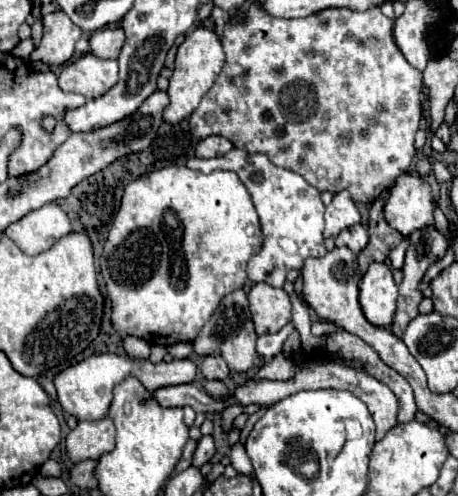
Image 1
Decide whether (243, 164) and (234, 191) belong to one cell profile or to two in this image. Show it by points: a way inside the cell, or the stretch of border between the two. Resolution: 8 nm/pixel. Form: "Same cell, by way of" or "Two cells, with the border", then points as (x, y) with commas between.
Two cells, with the border (186, 165), (194, 171), (205, 174), (217, 170), (233, 171), (251, 195), (260, 220), (263, 238)

